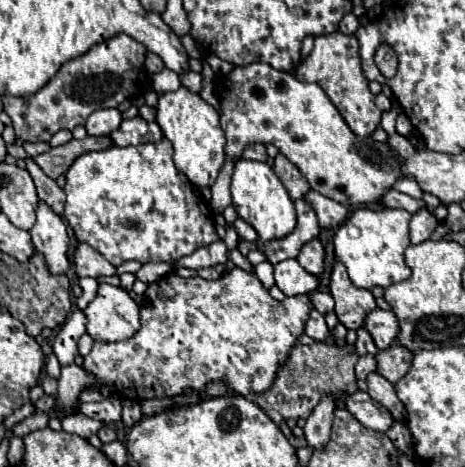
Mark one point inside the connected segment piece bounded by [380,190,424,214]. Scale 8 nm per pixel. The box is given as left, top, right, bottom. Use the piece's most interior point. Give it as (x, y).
(392, 199)

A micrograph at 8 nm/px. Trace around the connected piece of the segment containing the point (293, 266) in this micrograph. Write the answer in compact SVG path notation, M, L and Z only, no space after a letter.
M294 258L286 262L278 262L274 266L274 278L276 278L276 286L286 296L300 296L316 290L318 286L318 278L306 274L306 270L302 270L302 266Z

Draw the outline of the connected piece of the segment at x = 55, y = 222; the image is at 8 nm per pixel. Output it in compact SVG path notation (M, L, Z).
M38 202L36 210L36 224L30 230L34 248L44 254L46 264L54 274L66 272L70 262L68 262L68 234L66 234L66 224L62 224L62 218L46 204Z

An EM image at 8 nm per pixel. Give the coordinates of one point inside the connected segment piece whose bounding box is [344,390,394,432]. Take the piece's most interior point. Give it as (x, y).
(360, 405)

